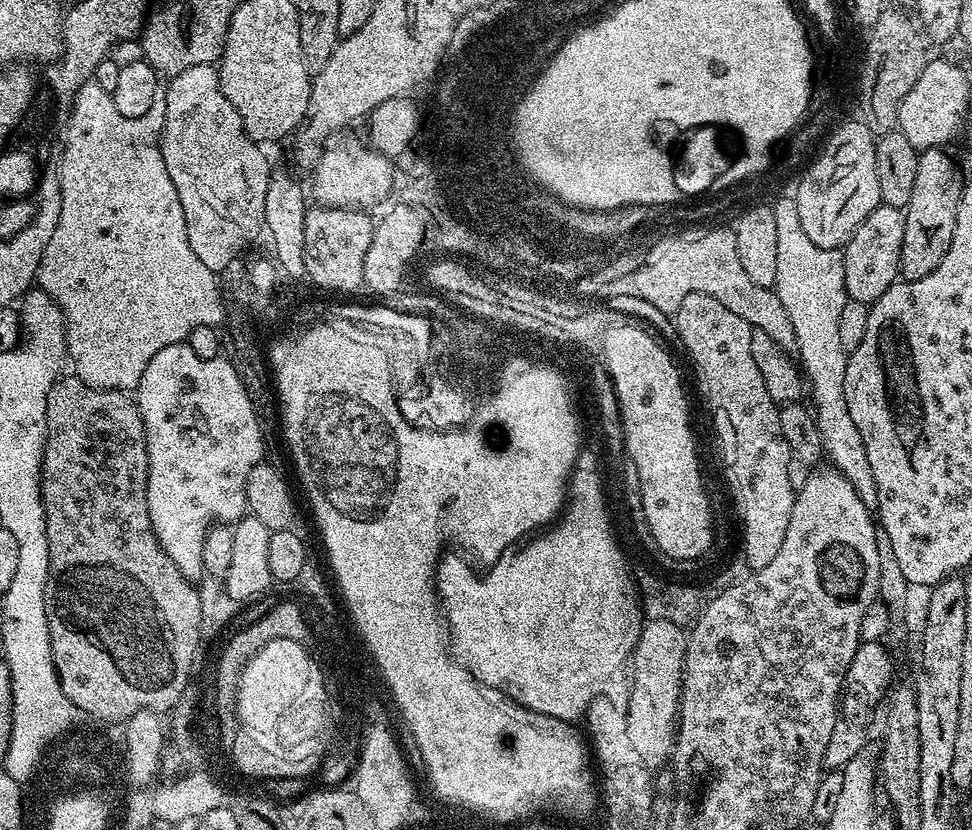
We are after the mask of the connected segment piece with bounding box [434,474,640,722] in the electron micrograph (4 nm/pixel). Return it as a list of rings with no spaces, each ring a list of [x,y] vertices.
[[[636,474],[628,476],[628,480],[628,484],[632,484],[630,488],[604,488],[600,494],[588,478],[575,476],[571,511],[564,524],[552,535],[540,534],[532,538],[537,540],[529,539],[523,545],[524,550],[514,546],[508,548],[483,575],[458,556],[446,554],[441,557],[434,577],[438,600],[448,606],[444,615],[450,615],[452,619],[455,651],[459,657],[479,665],[484,658],[490,658],[490,668],[481,666],[475,677],[485,689],[497,688],[512,699],[509,701],[532,712],[576,722],[585,715],[594,697],[588,671],[591,668],[620,668],[629,663],[632,651],[628,616],[632,617],[638,611],[632,596],[636,582],[629,557],[618,550],[620,542],[612,514],[606,510],[606,500],[613,512],[618,509],[619,501],[637,500],[636,491],[640,484]]]

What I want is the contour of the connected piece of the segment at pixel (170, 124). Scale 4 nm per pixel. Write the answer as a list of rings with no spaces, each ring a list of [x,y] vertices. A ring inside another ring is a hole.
[[[203,64],[202,66],[190,66],[187,70],[182,70],[181,74],[178,74],[169,79],[168,88],[165,87],[164,97],[166,98],[166,118],[163,124],[163,134],[160,137],[160,153],[162,154],[163,161],[166,165],[166,172],[170,175],[170,180],[174,184],[175,190],[178,191],[178,198],[180,204],[182,204],[183,217],[186,219],[186,234],[190,241],[190,248],[194,254],[198,255],[202,264],[206,266],[211,272],[217,274],[223,273],[229,269],[229,264],[232,256],[248,242],[252,240],[260,226],[262,226],[262,212],[264,211],[264,205],[266,201],[266,190],[268,190],[268,184],[272,175],[272,167],[268,162],[267,156],[260,150],[261,145],[249,138],[246,134],[245,127],[242,126],[241,115],[238,114],[238,110],[235,110],[231,105],[230,100],[222,93],[220,84],[219,71],[215,65]]]

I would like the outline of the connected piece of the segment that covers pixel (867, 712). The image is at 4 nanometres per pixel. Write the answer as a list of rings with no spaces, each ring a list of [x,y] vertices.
[[[865,640],[854,654],[844,675],[844,691],[840,697],[838,719],[833,732],[830,733],[830,742],[826,745],[825,769],[843,770],[855,756],[865,751],[864,747],[868,744],[868,732],[864,727],[871,722],[872,711],[879,704],[881,707],[882,701],[889,695],[890,685],[893,683],[892,664],[888,661],[887,650],[889,651],[883,643]]]

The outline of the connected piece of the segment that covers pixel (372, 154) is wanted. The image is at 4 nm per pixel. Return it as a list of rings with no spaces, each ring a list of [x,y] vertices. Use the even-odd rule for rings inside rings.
[[[344,136],[333,139],[316,163],[312,188],[321,205],[329,208],[367,209],[367,204],[376,204],[388,196],[394,184],[394,165],[383,152],[376,151],[363,139]],[[341,139],[341,140],[340,140]],[[364,144],[365,145],[364,145]]]

